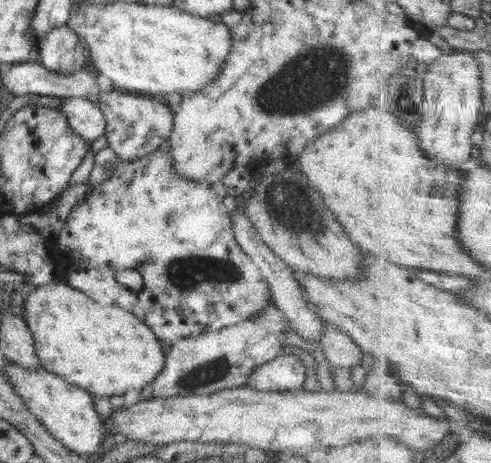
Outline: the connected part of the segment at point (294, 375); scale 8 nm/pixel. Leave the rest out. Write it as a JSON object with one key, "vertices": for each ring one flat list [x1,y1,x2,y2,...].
{"vertices":[[281,353,259,365,244,386,261,392,302,390,306,377,305,367,298,356]]}

